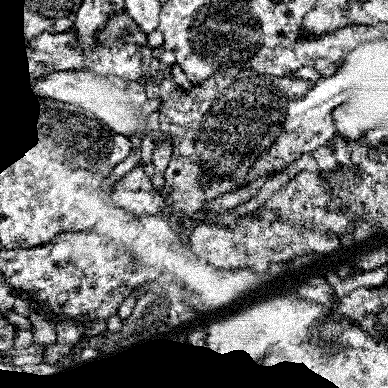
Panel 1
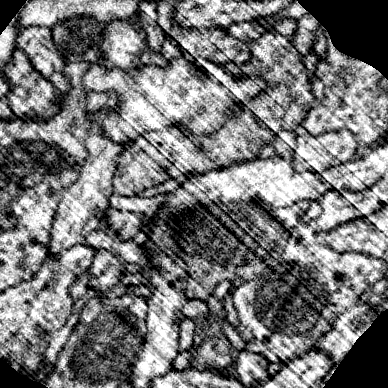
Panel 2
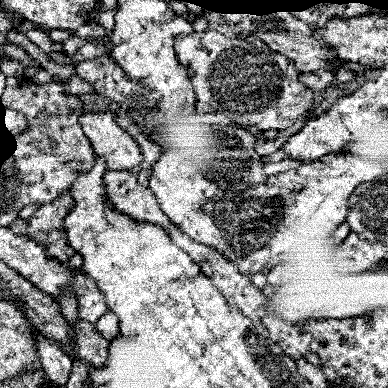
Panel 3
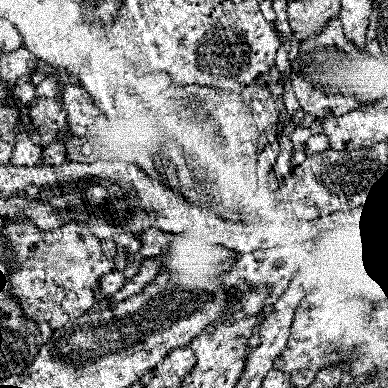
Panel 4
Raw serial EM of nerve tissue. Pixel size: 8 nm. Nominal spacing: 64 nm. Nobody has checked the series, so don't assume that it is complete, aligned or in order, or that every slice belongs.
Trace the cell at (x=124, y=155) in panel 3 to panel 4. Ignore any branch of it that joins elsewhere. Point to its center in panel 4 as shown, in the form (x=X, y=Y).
(x=85, y=120)

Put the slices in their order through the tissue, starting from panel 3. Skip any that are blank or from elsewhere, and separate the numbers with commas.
3, 2, 1, 4

